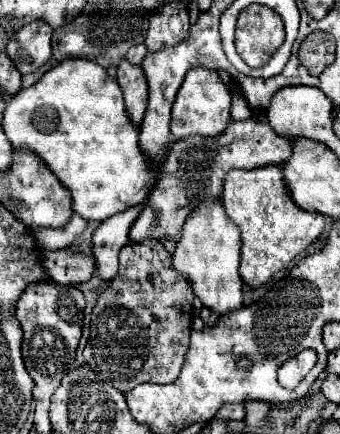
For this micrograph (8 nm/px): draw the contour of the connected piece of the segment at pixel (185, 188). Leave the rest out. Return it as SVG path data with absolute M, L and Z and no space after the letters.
M254 119L230 121L220 137L182 137L170 145L164 165L160 169L160 181L148 195L148 203L130 227L130 241L140 243L148 237L176 237L186 217L204 197L220 197L224 177L230 169L256 169L264 165L284 163L292 155L294 137L276 135L268 123Z

